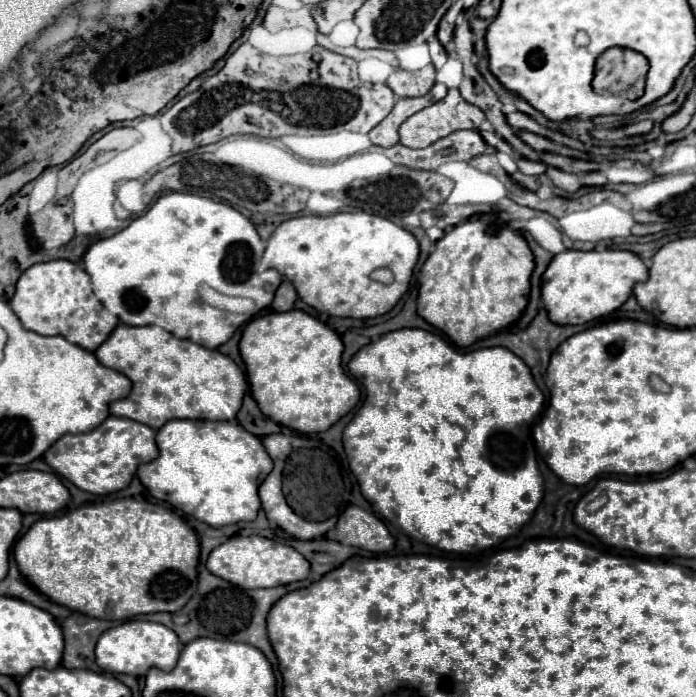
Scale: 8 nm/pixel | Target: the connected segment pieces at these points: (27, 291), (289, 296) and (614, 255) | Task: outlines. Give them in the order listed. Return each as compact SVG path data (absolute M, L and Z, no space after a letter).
M49 260L27 268L17 280L17 290L9 304L27 330L43 336L61 334L71 344L89 352L95 352L119 324L119 320L93 296L89 274L69 260Z
M283 280L281 286L279 286L279 290L277 290L277 294L275 294L275 300L273 300L271 308L275 312L287 312L287 310L293 308L295 300L297 300L297 292L295 292L293 284L289 280Z
M565 250L553 256L541 276L541 298L553 324L585 324L615 312L631 296L633 284L647 280L643 260L627 250Z

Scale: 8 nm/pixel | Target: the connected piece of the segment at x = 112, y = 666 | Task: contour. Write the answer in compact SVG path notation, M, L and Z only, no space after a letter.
M129 620L101 634L95 646L95 662L99 668L109 672L145 676L151 666L157 666L161 670L173 670L179 658L179 652L181 652L181 642L171 628L157 622Z

